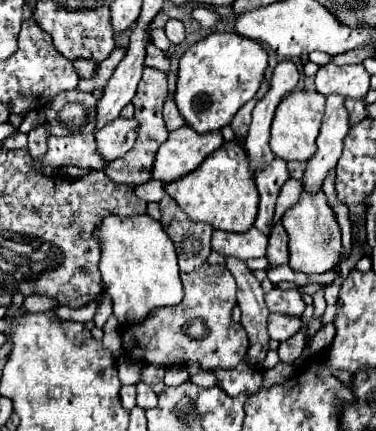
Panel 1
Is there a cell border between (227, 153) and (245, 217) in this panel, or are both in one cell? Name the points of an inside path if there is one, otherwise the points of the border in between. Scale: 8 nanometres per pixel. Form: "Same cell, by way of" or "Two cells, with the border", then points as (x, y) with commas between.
Same cell, by way of (235, 185)

